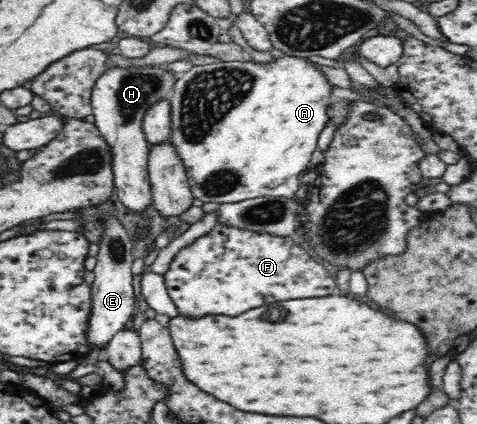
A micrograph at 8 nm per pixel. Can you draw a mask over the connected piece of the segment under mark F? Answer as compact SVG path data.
M216 224L212 231L184 247L172 260L168 271L162 275L168 293L176 304L178 316L206 317L206 315L230 315L236 317L244 311L274 303L326 297L336 293L336 282L322 264L313 260L301 245L292 238L278 237L268 233L256 233Z

